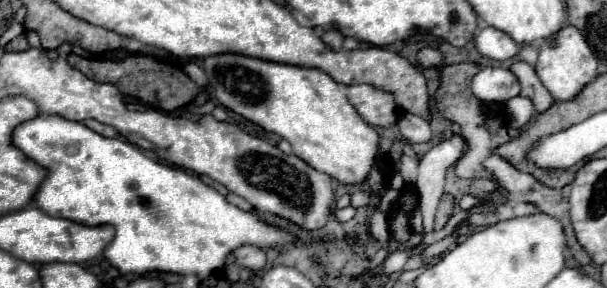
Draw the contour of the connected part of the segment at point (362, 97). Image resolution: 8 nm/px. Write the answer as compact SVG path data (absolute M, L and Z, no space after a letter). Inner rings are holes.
M361 84L348 85L346 95L366 123L386 127L398 121L398 109L390 93Z

